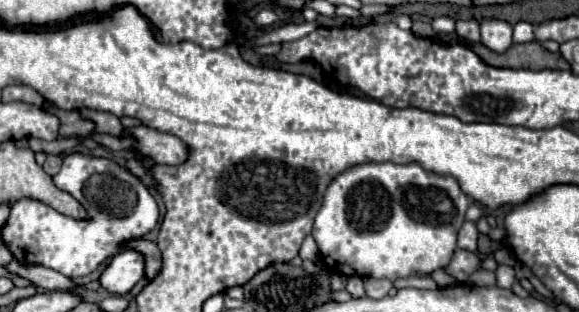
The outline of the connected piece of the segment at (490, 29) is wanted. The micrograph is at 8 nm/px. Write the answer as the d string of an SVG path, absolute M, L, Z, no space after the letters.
M491 19L491 21L481 21L481 43L487 49L493 49L495 53L505 53L513 45L513 27L505 21Z

